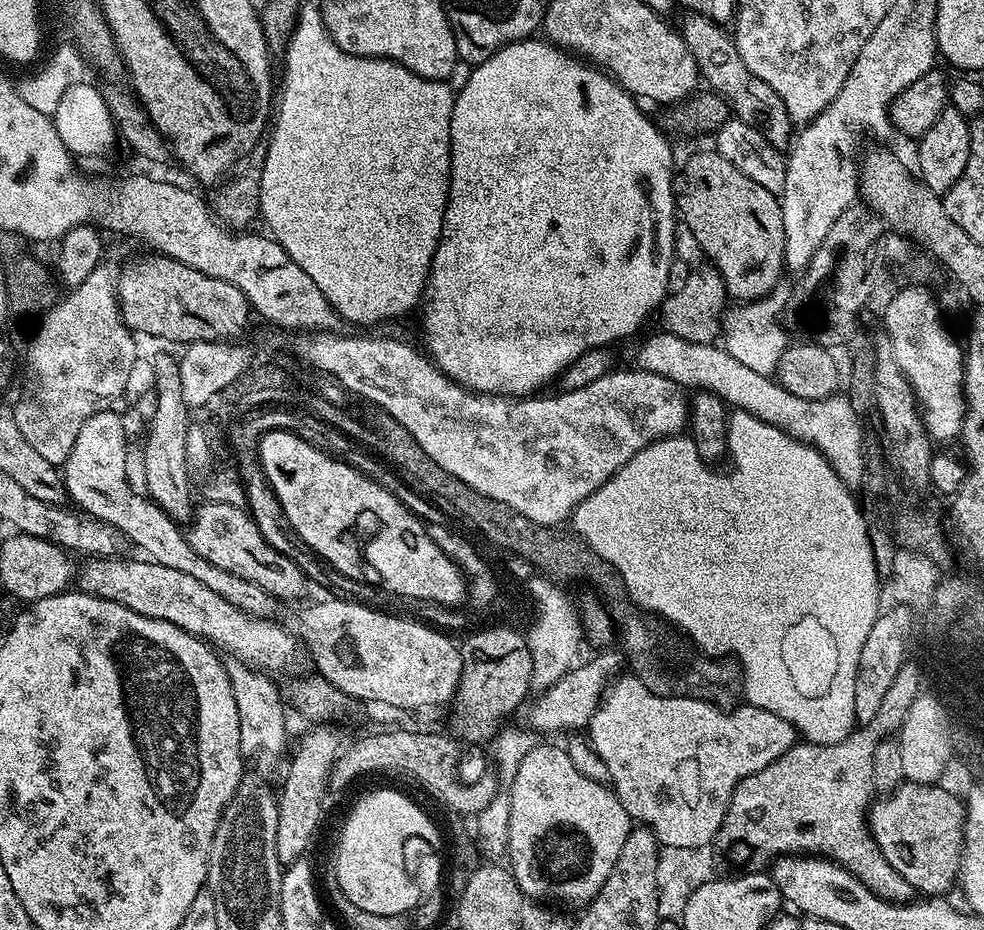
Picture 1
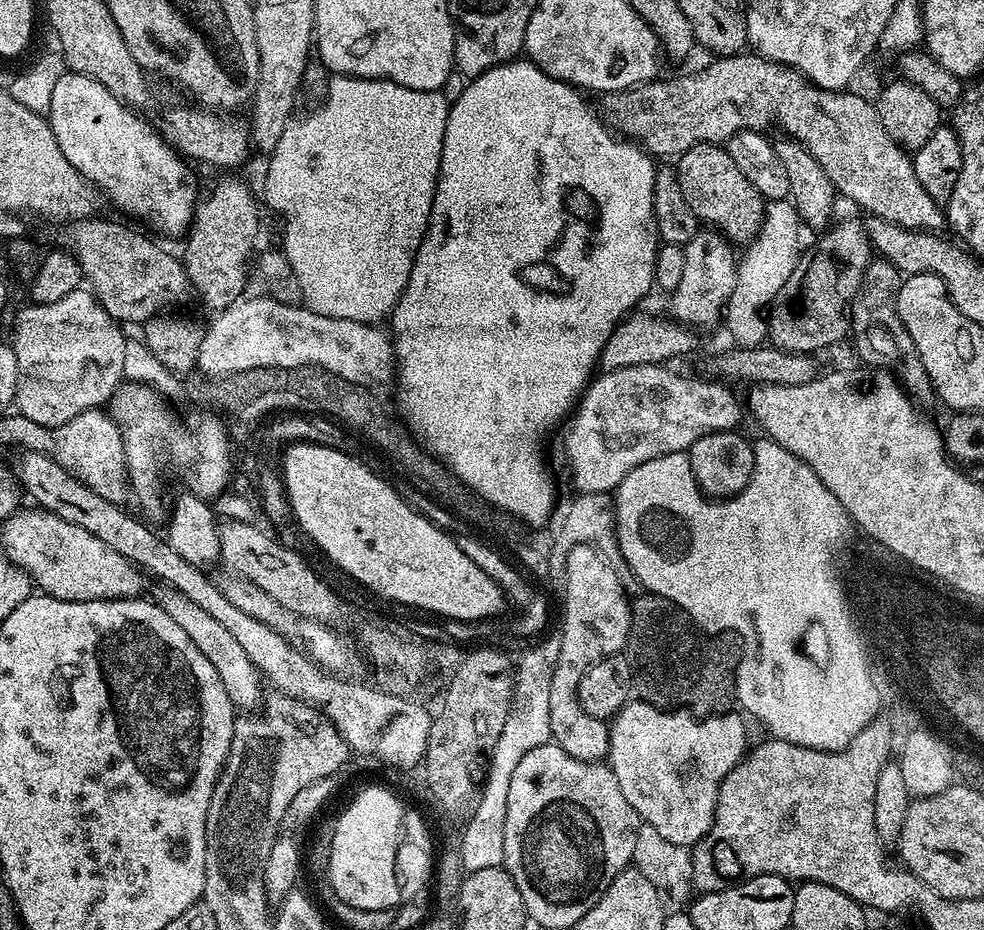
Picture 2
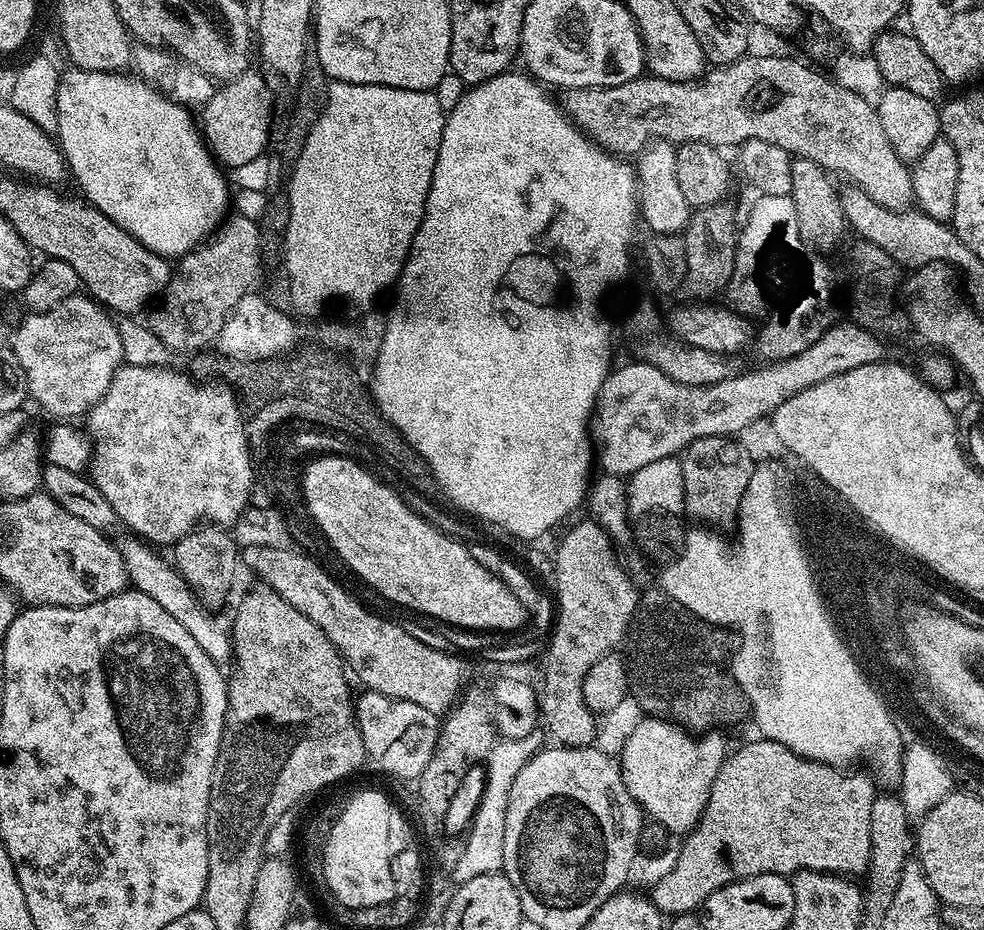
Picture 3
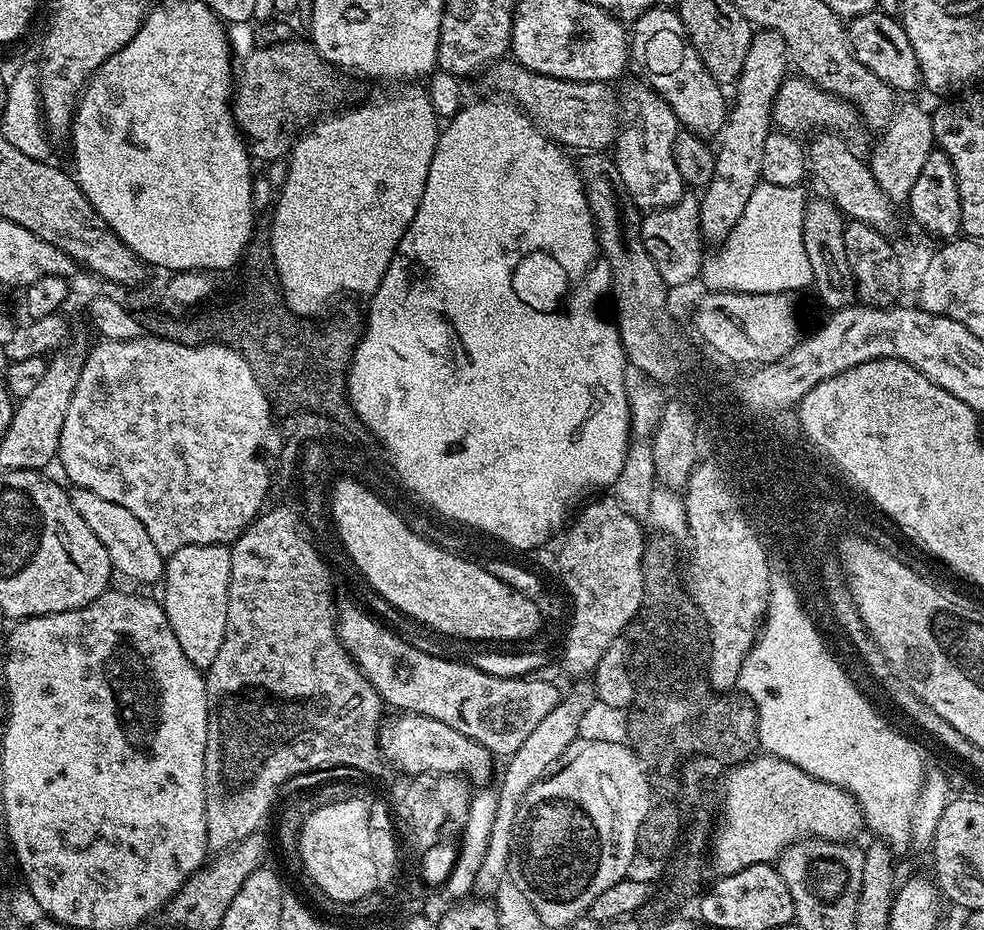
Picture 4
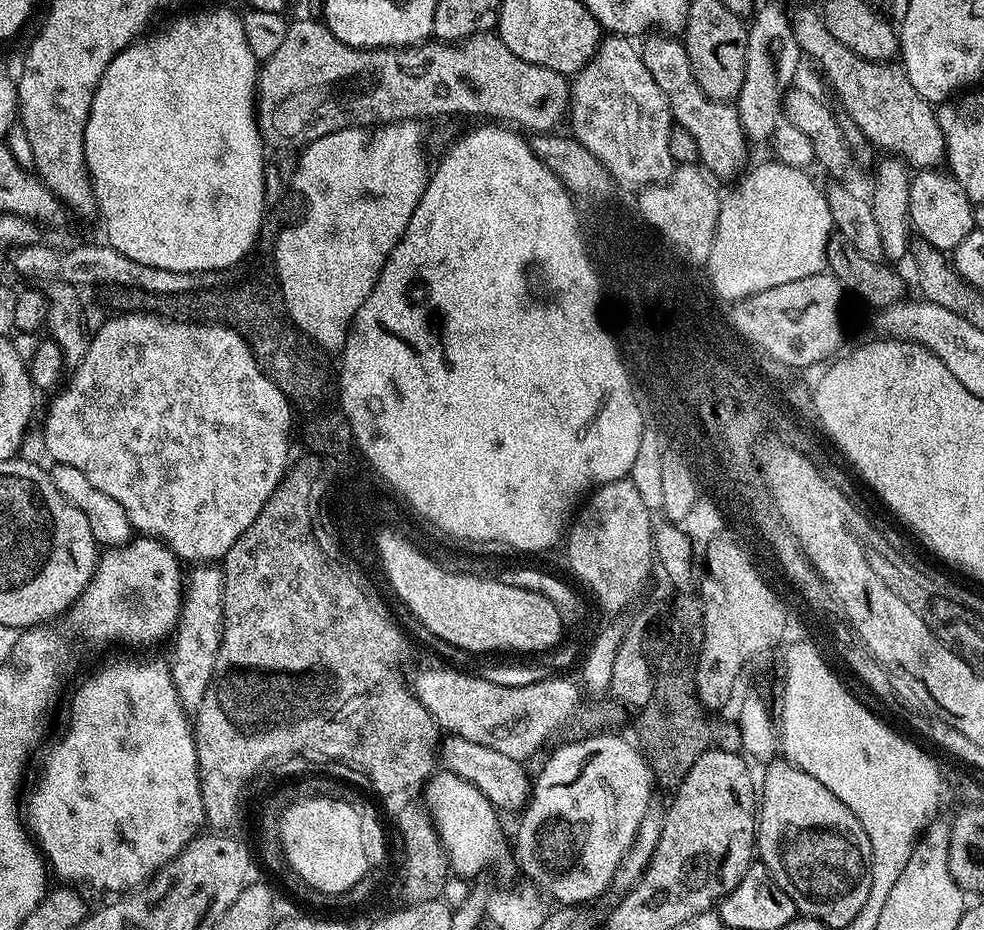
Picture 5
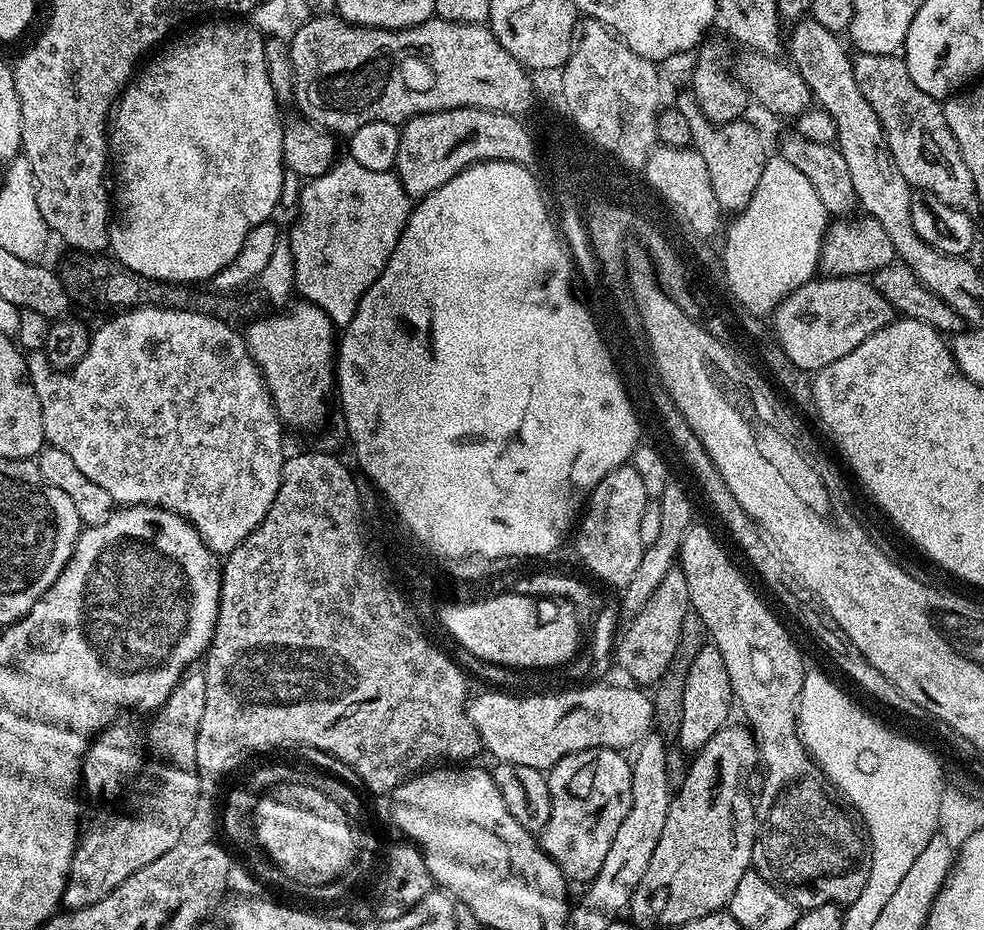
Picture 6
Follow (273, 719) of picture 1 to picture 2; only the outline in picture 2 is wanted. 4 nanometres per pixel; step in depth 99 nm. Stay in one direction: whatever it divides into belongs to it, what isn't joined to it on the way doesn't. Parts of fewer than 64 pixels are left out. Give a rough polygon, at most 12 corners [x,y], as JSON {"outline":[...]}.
{"outline":[[184,596],[162,606],[210,658],[233,708],[258,707],[254,662],[206,610]]}

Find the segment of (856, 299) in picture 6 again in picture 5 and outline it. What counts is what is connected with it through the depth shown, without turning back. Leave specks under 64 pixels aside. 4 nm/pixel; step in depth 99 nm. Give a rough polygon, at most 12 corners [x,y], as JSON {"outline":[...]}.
{"outline":[[825,270],[731,307],[785,369],[841,351],[846,289]]}

